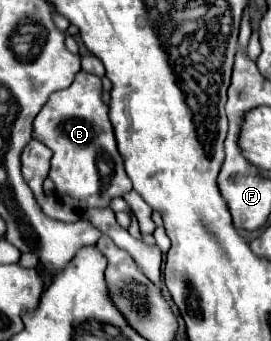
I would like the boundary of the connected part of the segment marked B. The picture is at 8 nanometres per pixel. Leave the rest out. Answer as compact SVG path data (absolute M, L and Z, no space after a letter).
M79 71L67 89L55 91L35 117L33 137L53 151L49 179L67 205L79 211L109 207L113 197L131 191L131 179L127 179L123 157L117 151L109 109L101 101L101 79L97 75Z

